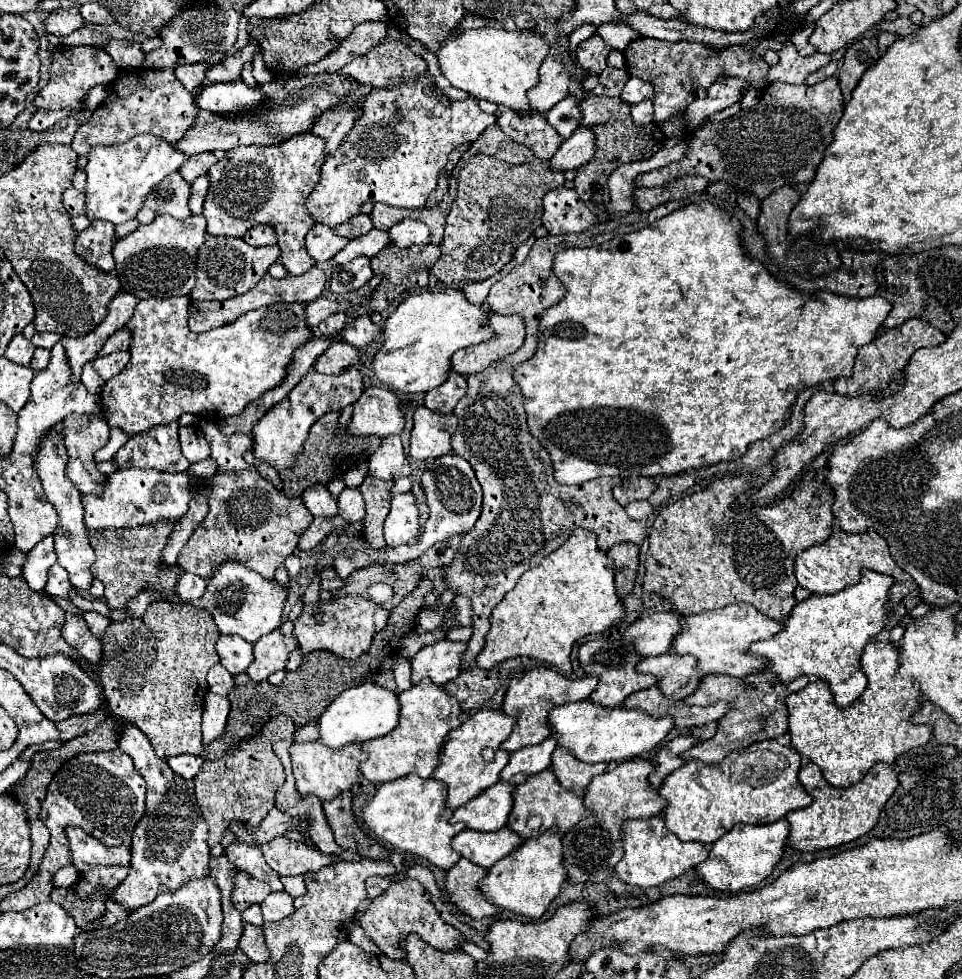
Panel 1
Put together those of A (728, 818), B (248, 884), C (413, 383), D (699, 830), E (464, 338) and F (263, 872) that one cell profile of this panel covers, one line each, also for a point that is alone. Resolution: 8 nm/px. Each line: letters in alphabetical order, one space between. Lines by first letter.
A D
B
C E
F

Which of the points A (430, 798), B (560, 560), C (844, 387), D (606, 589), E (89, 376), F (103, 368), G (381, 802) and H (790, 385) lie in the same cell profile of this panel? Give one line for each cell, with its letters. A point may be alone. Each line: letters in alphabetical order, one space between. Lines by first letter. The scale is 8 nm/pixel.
A G
B D
C
E
F
H

